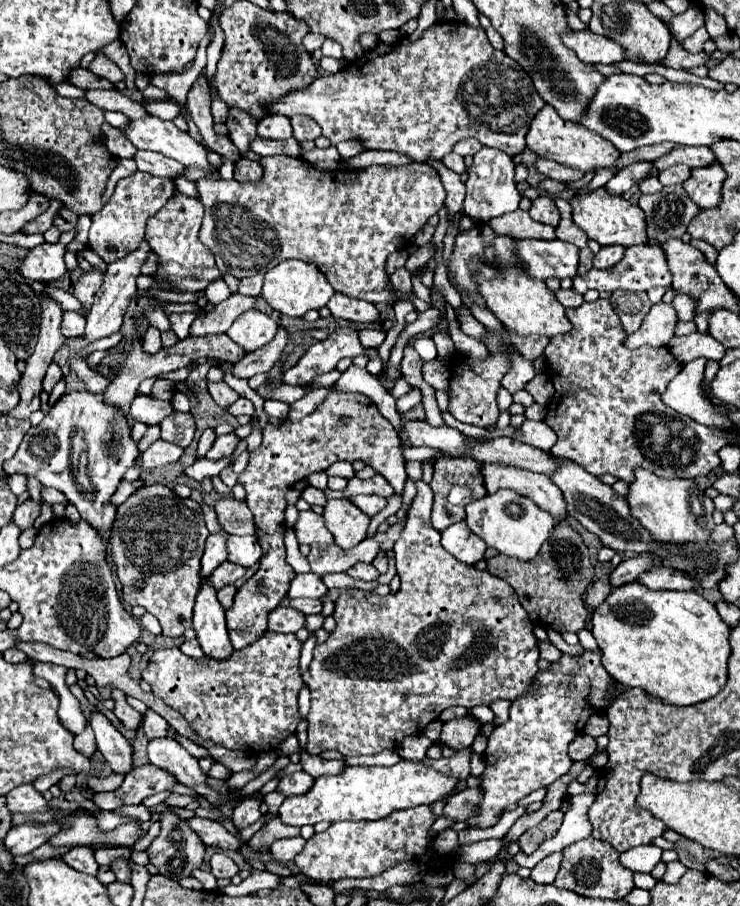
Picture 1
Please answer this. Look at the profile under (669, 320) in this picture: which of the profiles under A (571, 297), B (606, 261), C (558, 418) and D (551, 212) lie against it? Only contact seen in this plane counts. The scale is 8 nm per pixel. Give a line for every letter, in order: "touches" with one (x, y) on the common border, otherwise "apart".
A: apart
B: apart
C: touches (640, 347)
D: apart

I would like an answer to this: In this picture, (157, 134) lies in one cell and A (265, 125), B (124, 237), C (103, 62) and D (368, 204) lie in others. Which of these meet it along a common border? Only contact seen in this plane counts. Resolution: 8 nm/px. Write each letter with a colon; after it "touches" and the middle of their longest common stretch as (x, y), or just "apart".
A: apart
B: apart
C: apart
D: touches (212, 179)

